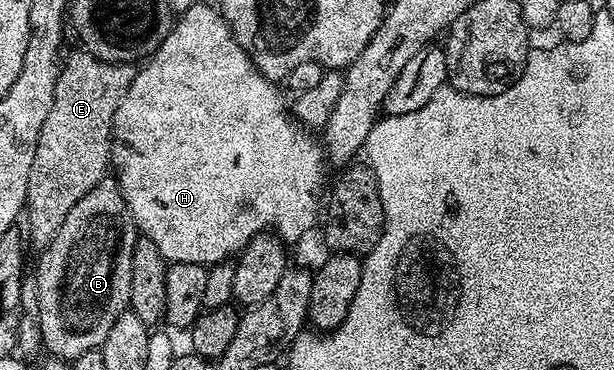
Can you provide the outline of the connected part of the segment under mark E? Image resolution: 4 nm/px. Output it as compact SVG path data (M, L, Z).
M76 51L64 58L63 64L57 75L55 83L55 91L53 92L53 102L51 103L51 111L47 111L47 119L43 119L43 127L39 131L39 143L35 147L35 163L31 163L31 175L29 176L29 200L27 202L27 217L29 213L29 233L27 229L27 237L31 242L33 240L34 250L40 251L46 249L51 243L51 239L55 239L55 235L59 231L59 227L63 227L63 219L67 219L71 207L75 207L75 203L79 203L79 199L83 199L83 195L87 195L87 191L91 191L96 185L106 180L107 174L111 169L111 154L113 151L113 120L115 119L115 111L119 107L119 103L123 99L123 95L131 87L133 82L133 74L135 72L132 64L116 65L115 63L107 63L103 59L99 59L95 55L84 51Z

